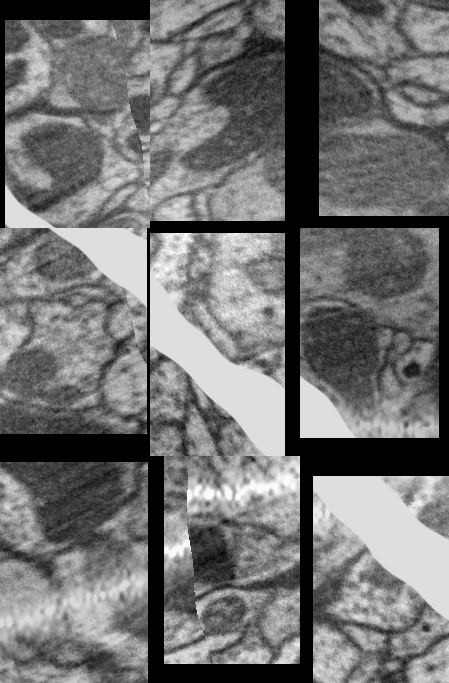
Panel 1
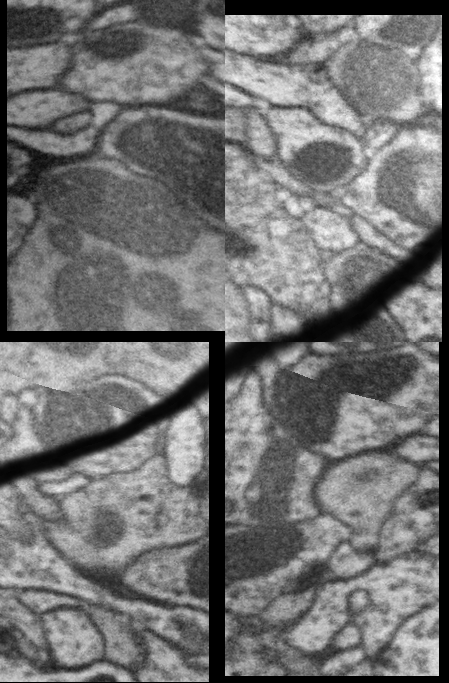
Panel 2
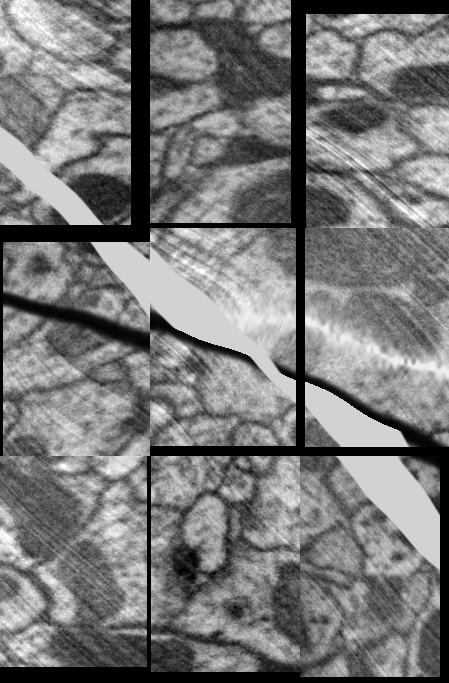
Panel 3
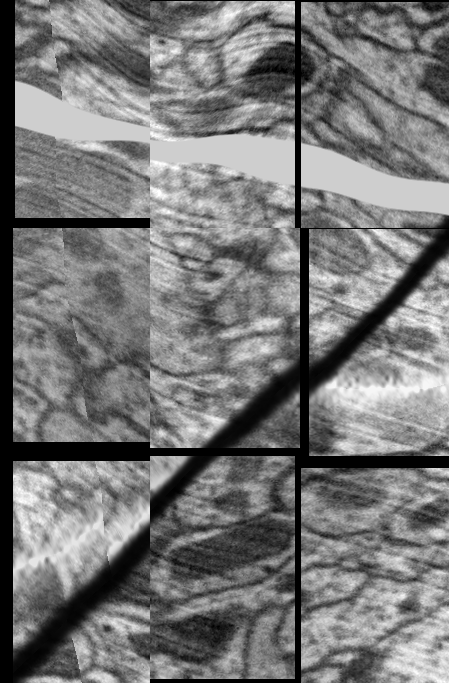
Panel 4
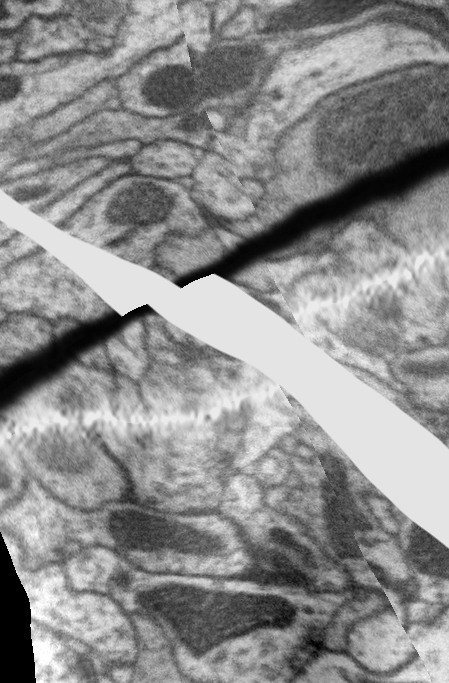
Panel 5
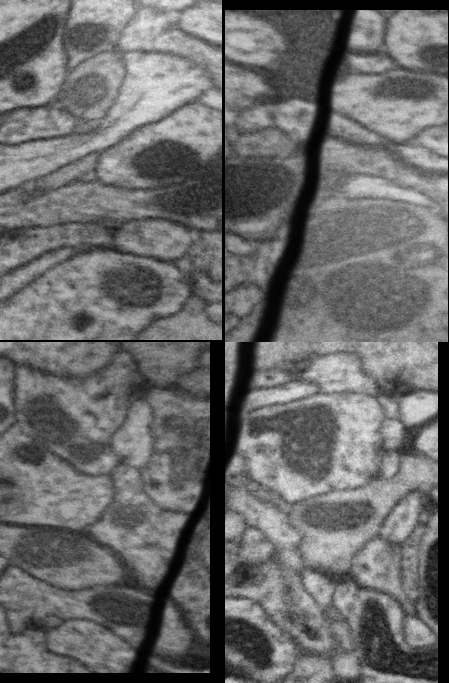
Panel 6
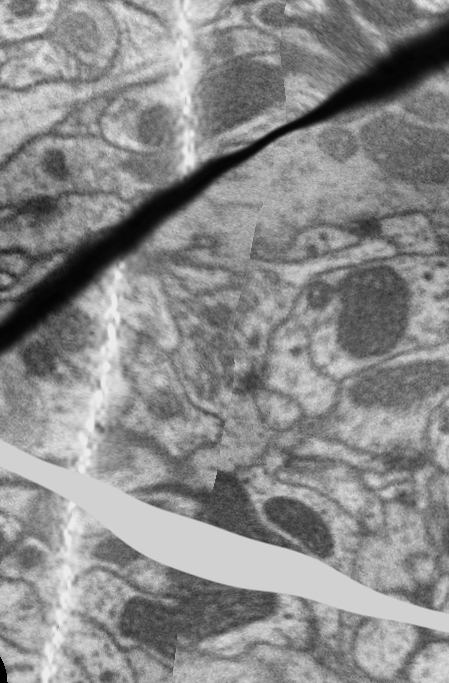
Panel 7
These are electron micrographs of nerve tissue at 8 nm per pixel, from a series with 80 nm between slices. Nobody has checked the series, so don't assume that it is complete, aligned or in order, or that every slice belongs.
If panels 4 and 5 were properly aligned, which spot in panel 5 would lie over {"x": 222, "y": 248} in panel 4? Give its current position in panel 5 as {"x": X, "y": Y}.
{"x": 235, "y": 225}

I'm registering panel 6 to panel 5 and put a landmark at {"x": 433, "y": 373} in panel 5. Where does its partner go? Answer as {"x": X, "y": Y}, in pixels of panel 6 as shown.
{"x": 337, "y": 519}

